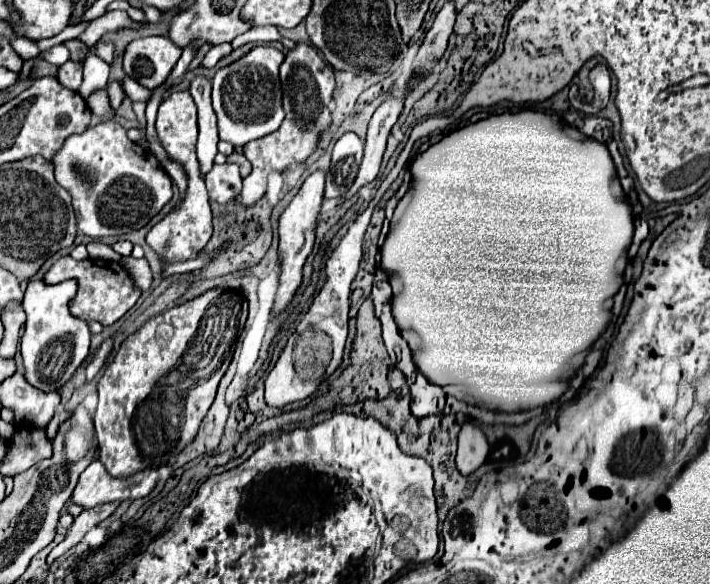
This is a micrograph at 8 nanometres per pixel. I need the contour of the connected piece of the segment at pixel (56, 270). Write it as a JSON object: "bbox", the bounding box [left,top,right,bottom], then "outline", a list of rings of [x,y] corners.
{"bbox":[43,257,141,327],"outline":[[[61,257],[57,259],[51,269],[43,275],[43,281],[47,285],[57,285],[61,281],[75,279],[77,281],[77,295],[69,303],[69,309],[75,317],[81,317],[83,321],[99,321],[103,327],[113,325],[119,321],[141,297],[141,291],[133,285],[129,273],[121,263],[113,261],[101,261],[101,259],[85,259],[85,261],[75,261],[73,257]]]}

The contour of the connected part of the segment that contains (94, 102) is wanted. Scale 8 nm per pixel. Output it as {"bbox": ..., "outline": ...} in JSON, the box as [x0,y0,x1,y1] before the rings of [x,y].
{"bbox":[87,89,115,118],"outline":[[[106,89],[92,93],[87,100],[88,107],[93,114],[109,118],[109,113],[115,113],[111,108]]]}

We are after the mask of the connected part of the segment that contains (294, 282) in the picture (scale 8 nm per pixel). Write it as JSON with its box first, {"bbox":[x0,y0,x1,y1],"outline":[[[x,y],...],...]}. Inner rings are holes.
{"bbox":[273,169,325,313],"outline":[[[321,169],[313,171],[305,183],[301,185],[301,189],[297,191],[297,195],[293,197],[293,201],[289,203],[289,207],[285,209],[285,213],[279,219],[279,259],[281,259],[281,285],[279,291],[275,295],[275,307],[273,313],[281,313],[293,299],[297,287],[301,285],[301,269],[305,259],[309,257],[309,253],[313,251],[313,239],[315,239],[315,223],[317,223],[317,215],[323,203],[323,187],[325,187],[325,173]]]}

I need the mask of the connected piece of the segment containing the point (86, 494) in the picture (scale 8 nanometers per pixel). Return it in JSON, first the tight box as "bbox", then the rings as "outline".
{"bbox":[71,461,159,509],"outline":[[[93,461],[83,471],[71,499],[85,509],[109,501],[133,501],[139,497],[147,497],[153,491],[157,477],[159,469],[145,469],[141,473],[135,473],[133,477],[111,477],[101,465],[101,461]]]}

